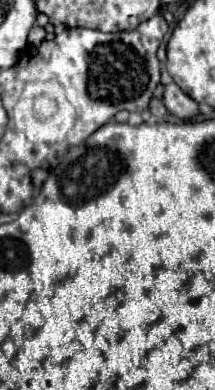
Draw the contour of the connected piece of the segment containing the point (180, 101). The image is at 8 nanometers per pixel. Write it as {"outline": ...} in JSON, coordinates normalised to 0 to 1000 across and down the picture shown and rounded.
{"outline":[[[805,210],[767,221],[758,262],[767,262],[767,277],[777,277],[795,292],[814,292],[814,297],[833,297],[833,303],[851,303],[851,308],[898,303],[898,297],[926,292],[916,262],[907,262],[898,251],[879,251],[879,246],[870,246],[823,215],[805,215]]]}

